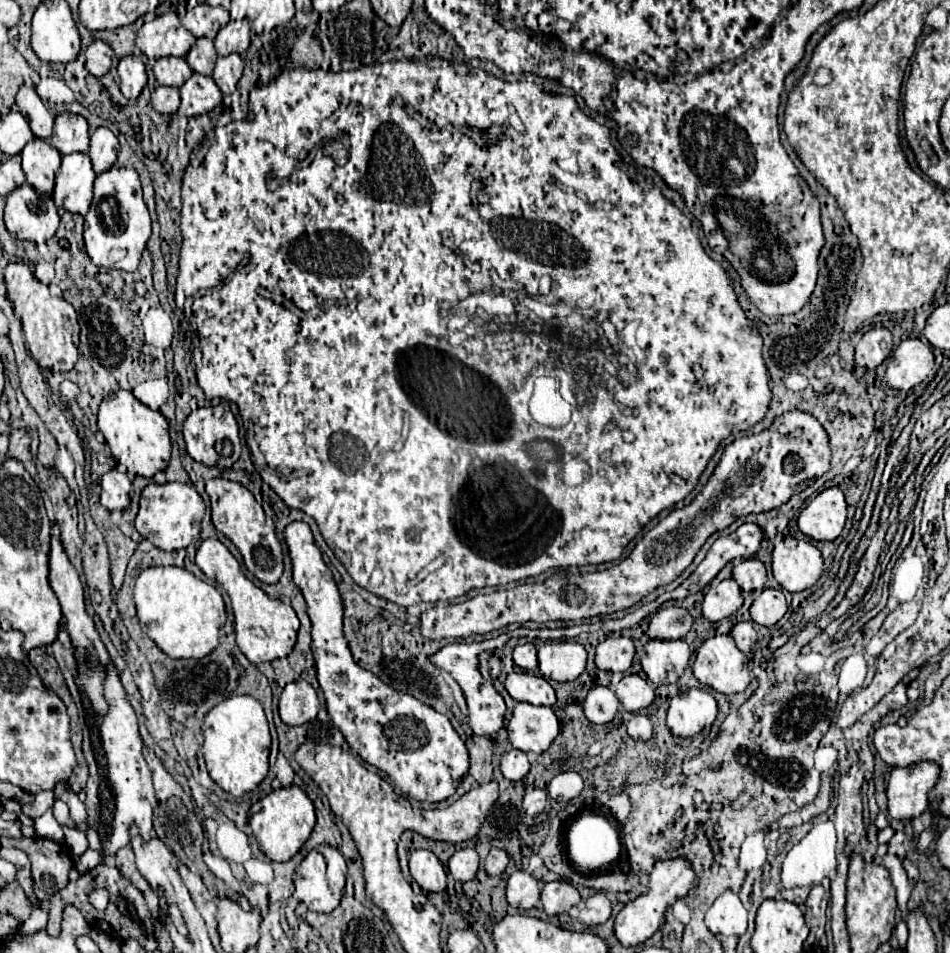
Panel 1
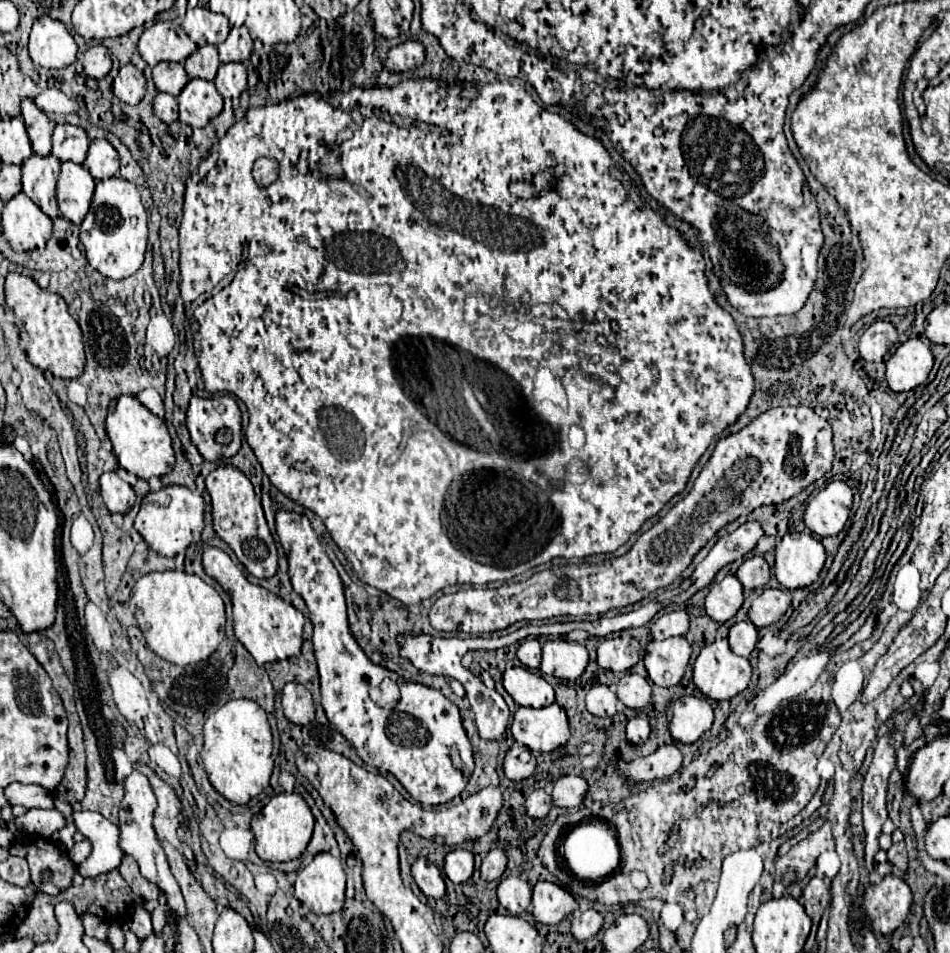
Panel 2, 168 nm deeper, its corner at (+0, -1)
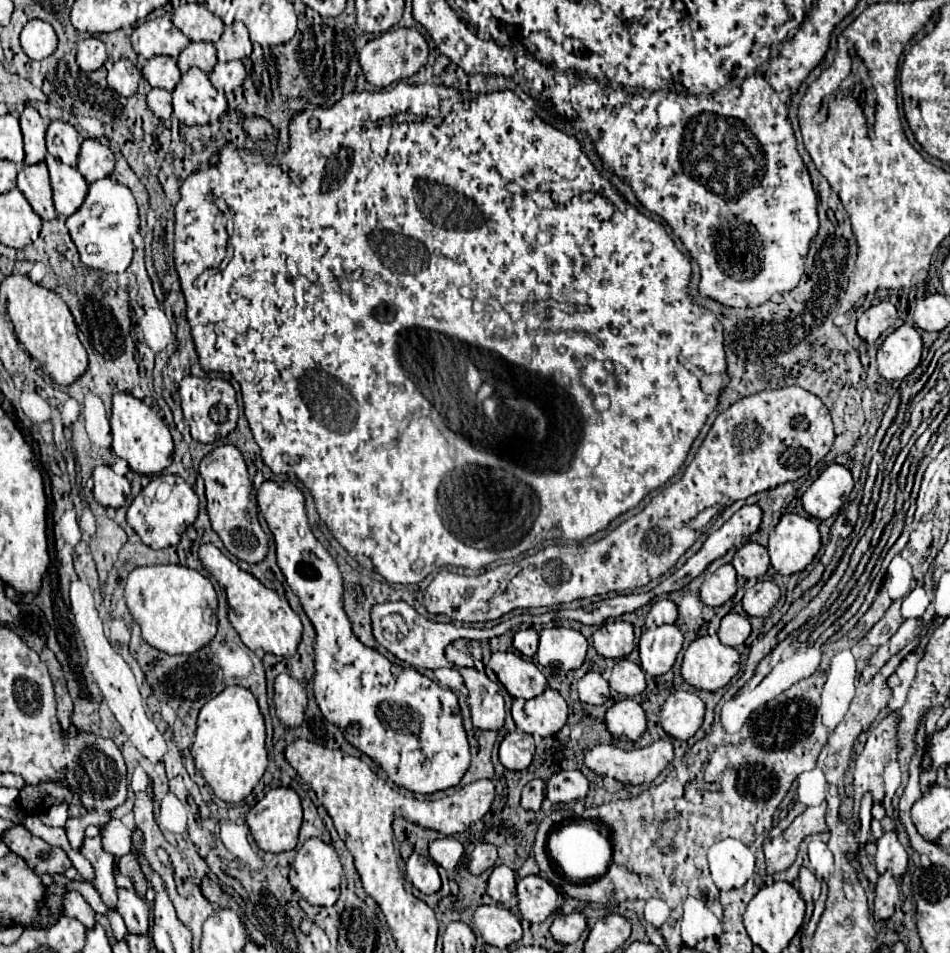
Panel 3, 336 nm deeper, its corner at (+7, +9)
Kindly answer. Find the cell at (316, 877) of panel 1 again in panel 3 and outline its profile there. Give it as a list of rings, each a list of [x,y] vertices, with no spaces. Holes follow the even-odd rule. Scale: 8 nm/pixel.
[[[308,839],[302,845],[302,849],[298,849],[296,859],[290,865],[290,883],[294,891],[298,891],[310,905],[330,907],[339,898],[340,881],[342,881],[342,865],[334,847],[324,843],[322,839]]]

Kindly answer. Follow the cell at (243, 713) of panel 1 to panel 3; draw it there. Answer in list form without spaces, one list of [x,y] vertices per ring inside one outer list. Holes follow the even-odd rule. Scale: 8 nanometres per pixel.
[[[226,687],[220,695],[210,699],[198,715],[198,731],[192,745],[196,769],[212,787],[216,797],[226,803],[240,803],[262,779],[268,753],[264,747],[266,729],[264,717],[258,709],[256,697],[244,687]]]

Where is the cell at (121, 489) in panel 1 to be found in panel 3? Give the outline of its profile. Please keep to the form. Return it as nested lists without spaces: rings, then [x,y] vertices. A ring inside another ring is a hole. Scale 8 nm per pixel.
[[[100,465],[94,469],[94,499],[102,507],[122,507],[126,503],[126,497],[130,495],[130,483],[126,477],[120,477],[112,471],[108,465]]]

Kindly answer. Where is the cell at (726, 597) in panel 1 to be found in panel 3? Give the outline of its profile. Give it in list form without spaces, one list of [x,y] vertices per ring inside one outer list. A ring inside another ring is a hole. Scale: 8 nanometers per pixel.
[[[730,563],[722,565],[700,587],[702,603],[708,607],[724,605],[726,601],[730,601],[734,597],[734,593],[736,593],[736,571]]]

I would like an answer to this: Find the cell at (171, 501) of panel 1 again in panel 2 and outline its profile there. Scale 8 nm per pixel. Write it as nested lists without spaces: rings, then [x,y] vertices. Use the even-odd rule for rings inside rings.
[[[167,485],[155,493],[145,495],[135,519],[135,529],[141,533],[141,537],[153,551],[157,551],[163,557],[175,557],[179,553],[185,553],[191,541],[197,541],[201,537],[203,511],[205,501],[201,495],[191,491],[189,487]]]

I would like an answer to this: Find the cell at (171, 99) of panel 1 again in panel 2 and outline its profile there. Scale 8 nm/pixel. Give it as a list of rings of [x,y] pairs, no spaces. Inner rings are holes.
[[[157,93],[153,101],[153,109],[155,109],[155,115],[165,123],[171,123],[177,119],[177,99],[169,93]]]

